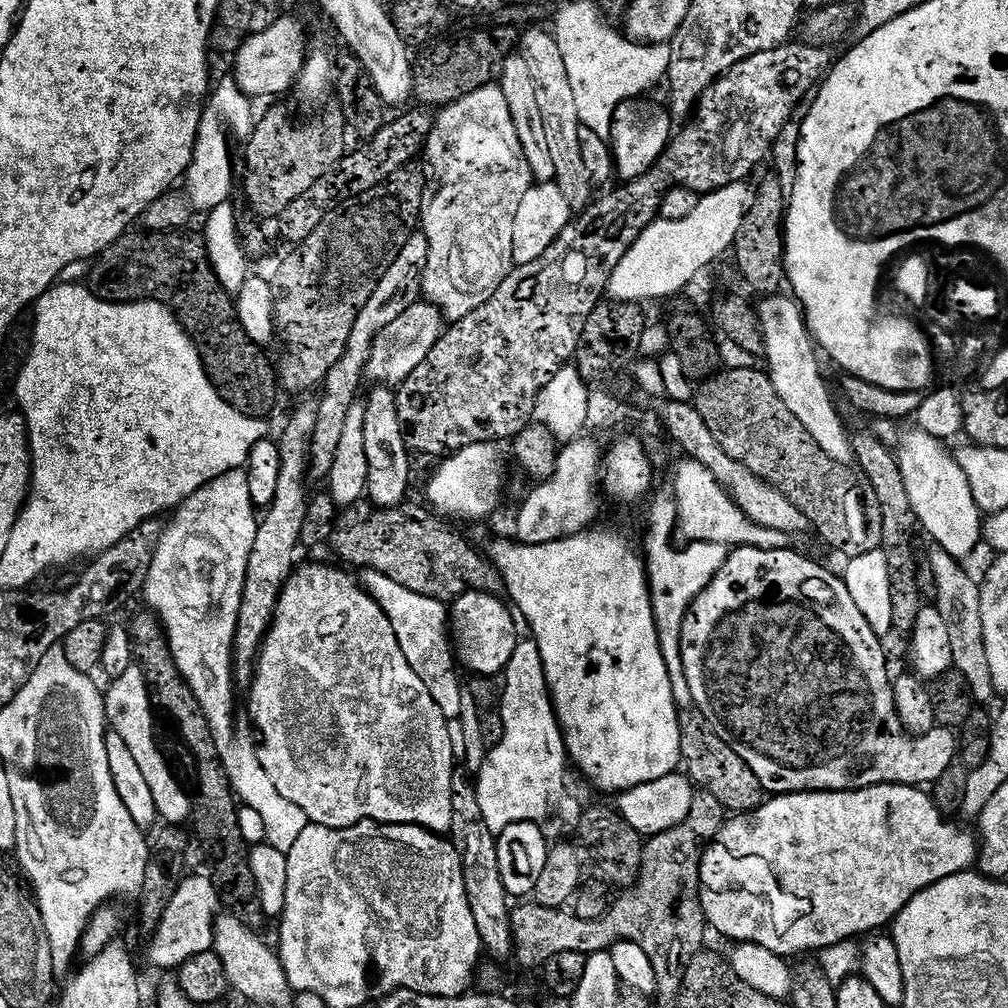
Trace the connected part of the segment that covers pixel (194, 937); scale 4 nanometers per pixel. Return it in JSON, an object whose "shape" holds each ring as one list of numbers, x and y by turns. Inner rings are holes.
{"shape":[[185,875,173,900,166,907,165,916,160,925,150,937,150,943,152,943,148,948,150,964,163,970,169,970,169,968,176,970,190,958,203,952,213,951,216,941,216,917,221,911,220,900,222,901,221,893,211,875]]}

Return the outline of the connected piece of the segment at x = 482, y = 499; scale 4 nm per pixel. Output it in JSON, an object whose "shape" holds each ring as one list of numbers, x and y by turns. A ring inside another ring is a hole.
{"shape":[[495,443,475,444,451,453,428,484,427,503,448,518,459,512,464,516,490,515,499,506,504,492,504,456,496,448,499,447]]}

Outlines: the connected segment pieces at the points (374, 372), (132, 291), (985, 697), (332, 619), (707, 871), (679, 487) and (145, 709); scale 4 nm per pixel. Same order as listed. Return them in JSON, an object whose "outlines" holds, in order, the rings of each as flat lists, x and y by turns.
{"outlines":[[[419,302,410,306,404,314,399,315,390,326,386,326,376,341,373,342,373,350,370,354,370,360,366,371,367,379,372,382,383,382,388,386,399,386,403,384,404,379,434,350,434,346,440,340,446,331,446,317,435,304,431,302]],[[193,230,135,231,125,232,105,252,95,257,91,265,93,266,91,287,101,297,111,298,117,302,158,300,175,310,184,325,185,332,195,340,196,349,204,360,204,369,211,376,212,383,229,401,272,400,276,395,281,395,282,389,278,383,278,372,273,361,271,364,264,352,252,352,253,341,242,334,241,323,237,319,237,305,232,296,228,297,229,289,212,268,208,245,204,243,203,235,199,231,192,232]],[[936,546,933,552,928,556,928,568,932,571,932,584,936,587,936,600,934,607,942,614,942,618,946,618,946,627,950,633,950,654,952,655,952,667,966,678,966,682,970,682,970,690,972,691,973,701,980,706,988,706,992,696,997,695,994,682,990,678,990,661,986,658,986,642,982,634,982,598,980,597,980,584,963,568,961,561,957,557,948,553,947,549]],[[304,564,292,573,292,577,286,582,286,586,282,590,282,594,278,598,278,606,276,613,272,619,272,626,268,630,268,636,264,639,264,645,260,647,260,659,256,662,256,674,252,677,250,691,252,691,252,720,256,723,256,728,260,731,260,736,264,739,264,745,259,745,260,761,266,770,266,774,270,774,270,782,274,782,274,787,278,789,278,794,282,794,282,798,290,798,290,802,294,802,304,813,308,815,309,821,313,824,322,824,327,828,349,828,350,826,362,822,363,820,381,820,384,824,417,824,420,828,427,828,429,832,437,834,448,834,452,832,452,779,458,767,458,761,454,754,454,749,450,740,450,721,444,716,443,711,439,708,439,702,432,697,430,690,426,686,426,682,422,680,411,668,410,662,406,660,406,654,403,653,402,646,396,637,394,626,391,625,391,619,384,613,382,606,376,601,375,597,364,587,356,576,352,577,351,571,345,570,343,567,331,568,328,564]],[[875,784,869,788,858,788,846,792,789,792,787,794,776,794,771,798,765,799,764,803,753,812,746,812,743,814,736,814,725,823,724,827,720,829,719,834,716,835,715,840,704,849,704,857,700,863,700,901,702,902,702,910,704,911,704,919,709,925,712,924,724,936,730,936,734,942,757,944,760,947,765,947,768,953,773,957,784,958,784,956,796,956,799,952,812,952,812,954,819,953,821,948,829,948,835,944,843,944,851,941,852,936,863,937,865,934,875,933,877,930,883,929,885,926,891,925,892,921,896,919,898,913,906,907,906,905,913,900,924,888,929,888,932,884,937,884,942,878,950,878,959,872,969,871,977,863,978,860,978,840,975,835,972,836,964,828,959,828,956,824,951,824,949,817,941,812,935,799,931,795,928,796,923,787,913,786,910,784]],[[684,458,676,468,676,528,685,541,706,540,729,546,750,548,783,548,786,536,783,532,763,528,755,524,730,497,729,491,715,480,714,474,699,461]],[[133,666,126,670,126,674,111,681,108,686,108,692,106,688,104,696,107,723,119,732,120,737,130,746,130,754,138,758,138,768,142,770,146,782,150,785,150,794,154,794,157,817,165,825,187,825,192,819,192,796,189,789,187,792,176,781,176,776,172,773,172,768,168,765,168,760,164,757,159,742,156,741,156,720,152,717,154,696,150,691,144,671,139,666]]]}

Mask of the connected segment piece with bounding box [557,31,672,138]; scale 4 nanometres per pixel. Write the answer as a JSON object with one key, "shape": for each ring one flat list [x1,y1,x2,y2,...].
{"shape":[[619,31,608,40,608,36,560,36,558,50,564,48,562,59,568,60,566,74,570,74,570,86,574,89,574,102,578,105,581,125,594,130,605,138,612,135,612,119,618,106,627,100,643,97,656,83,668,75,671,43,641,44]]}

